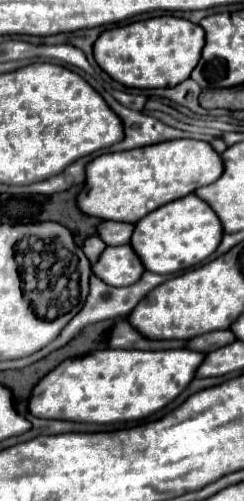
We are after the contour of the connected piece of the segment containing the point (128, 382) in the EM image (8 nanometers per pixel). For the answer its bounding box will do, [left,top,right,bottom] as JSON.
[29,349,203,423]

